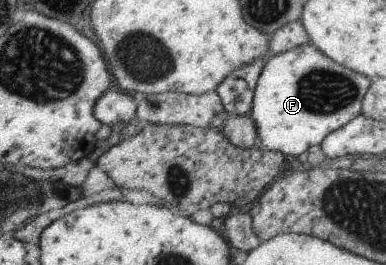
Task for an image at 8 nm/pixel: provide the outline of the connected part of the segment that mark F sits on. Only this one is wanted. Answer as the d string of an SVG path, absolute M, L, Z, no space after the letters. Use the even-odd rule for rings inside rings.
M309 44L268 56L255 80L251 110L248 113L255 124L259 147L280 155L296 156L311 146L319 145L329 132L337 130L339 126L347 124L351 118L360 114L361 100L369 84L370 81L365 76L347 70L341 64L335 64L323 52Z

